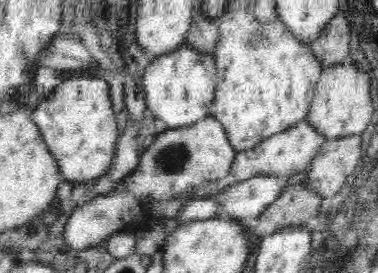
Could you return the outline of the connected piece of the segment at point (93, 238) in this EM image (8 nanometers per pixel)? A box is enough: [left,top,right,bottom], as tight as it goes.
[63,116,235,249]

